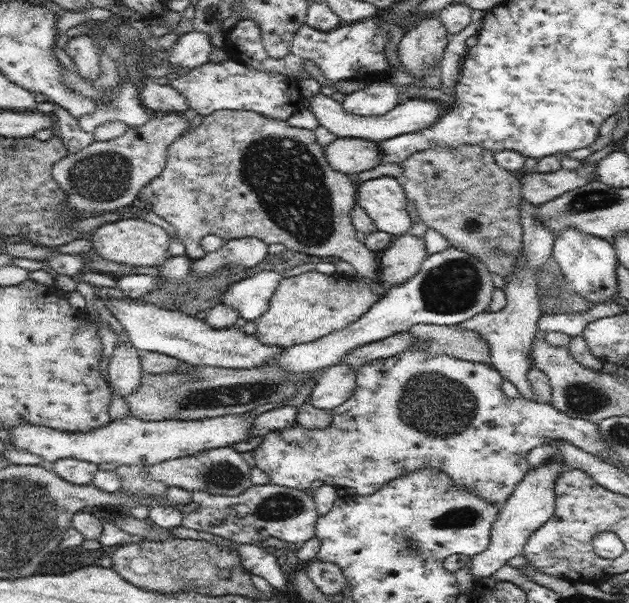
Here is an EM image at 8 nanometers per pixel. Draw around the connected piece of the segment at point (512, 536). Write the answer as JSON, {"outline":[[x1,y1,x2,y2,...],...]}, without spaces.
{"outline":[[549,463,549,465,539,467,535,471,529,469,525,479,521,479,521,483,517,483,517,487,507,497,507,501,503,505,499,505,497,519,493,521,491,531,489,531,489,547,485,551,481,551,479,555,471,555,471,563,467,565,467,569,469,569,469,575,473,575,473,579,491,577,511,557,521,555,527,539,541,525,545,525,553,517,553,511,555,511,555,481,559,479,561,473,563,473,561,463]]}

